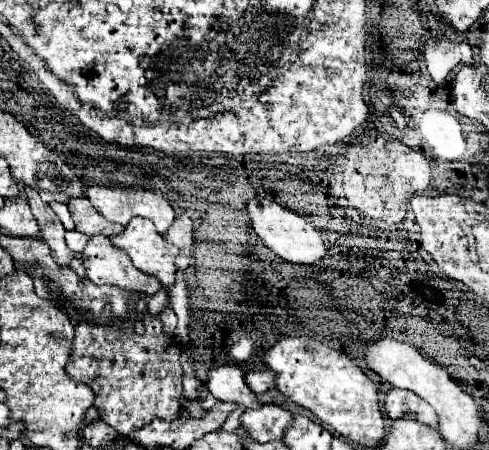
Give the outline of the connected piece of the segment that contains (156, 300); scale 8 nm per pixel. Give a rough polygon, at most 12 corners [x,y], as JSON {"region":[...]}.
{"region":[[160,289],[148,299],[150,315],[158,315],[166,305],[166,291]]}

